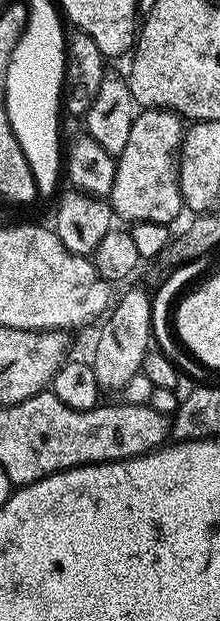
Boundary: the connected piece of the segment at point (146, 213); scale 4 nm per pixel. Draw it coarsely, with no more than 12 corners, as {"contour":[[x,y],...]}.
{"contour":[[138,111],[107,197],[126,225],[183,213],[187,124]]}

